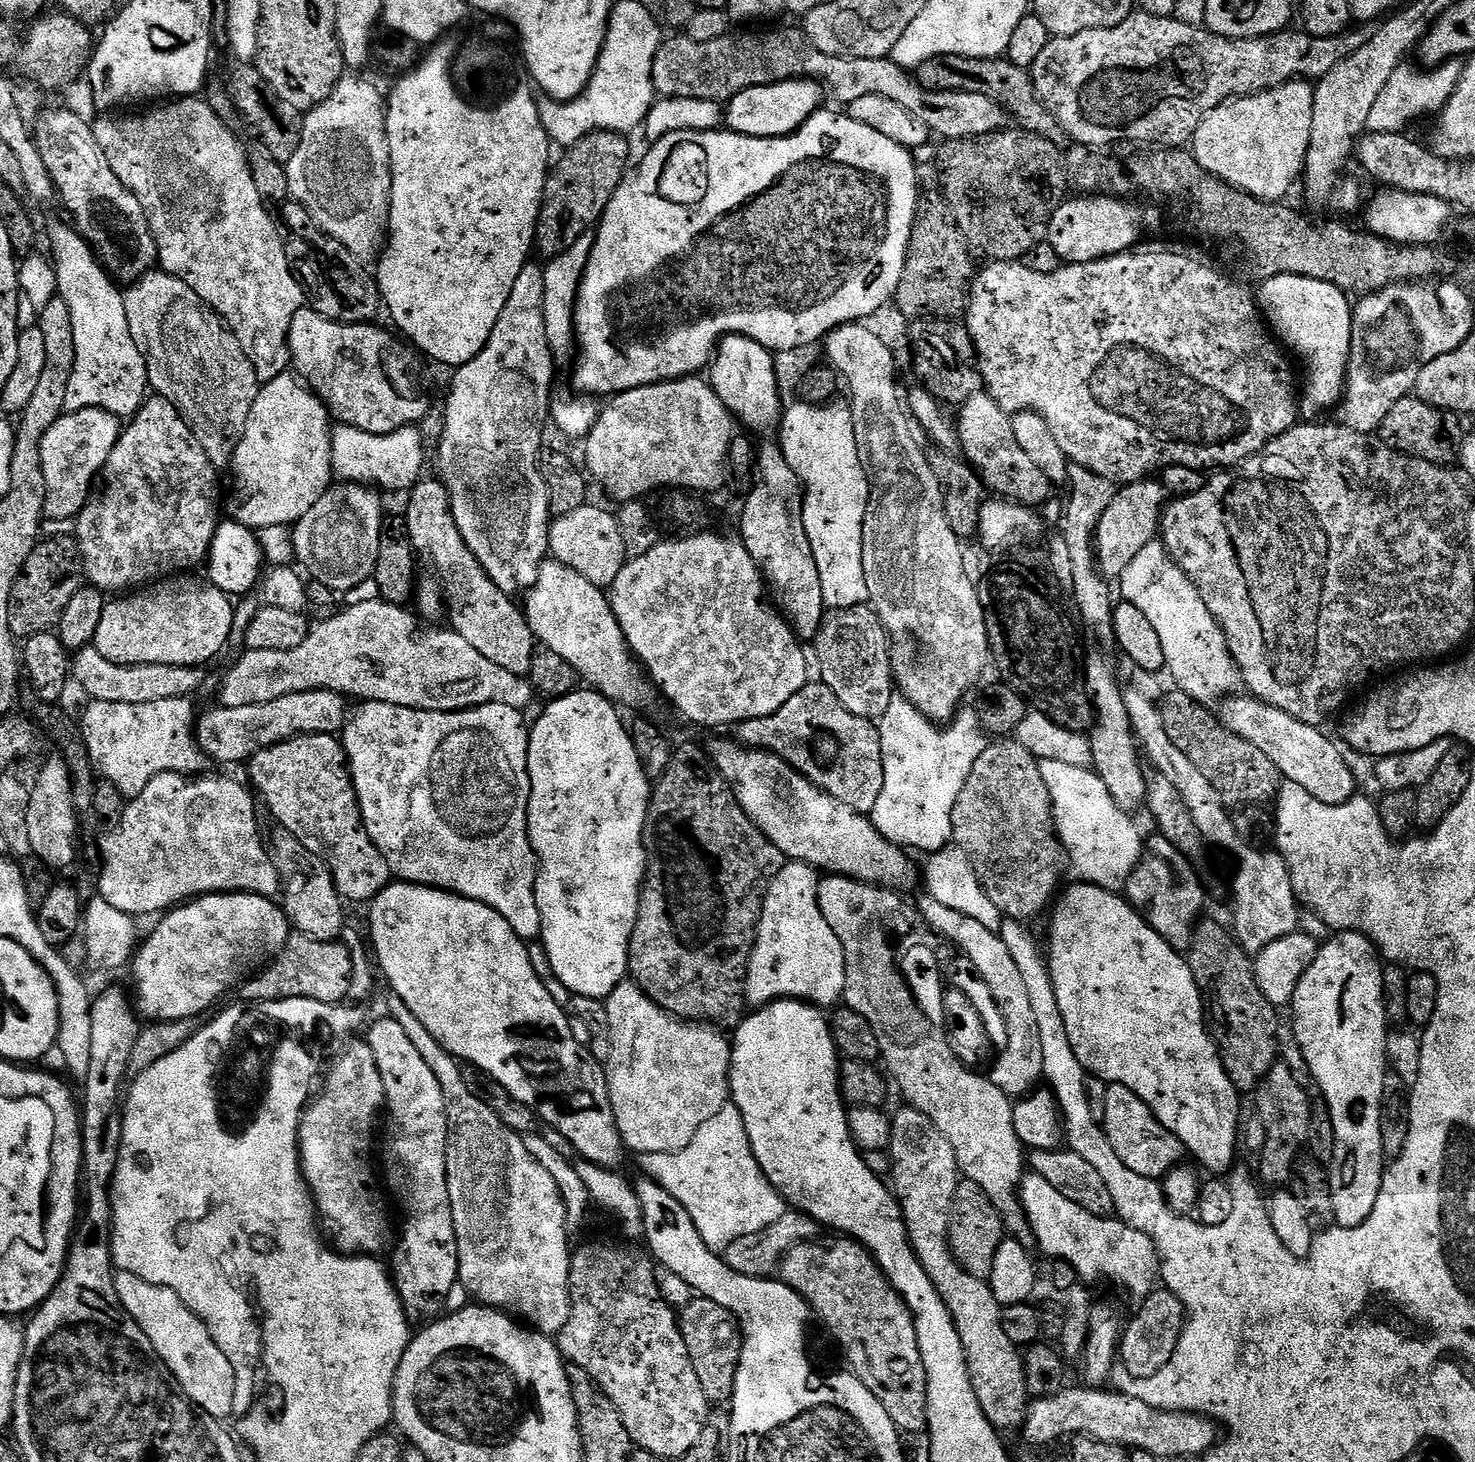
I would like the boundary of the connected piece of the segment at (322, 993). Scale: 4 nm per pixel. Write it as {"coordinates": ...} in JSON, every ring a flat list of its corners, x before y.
{"coordinates":[[293,931,275,961,269,963,259,975,243,981,237,987,236,995,238,994,242,1000,240,1002,244,1004,310,998,311,1001,338,1006,342,1004,342,1000,349,999,353,975,352,956,344,942,315,940,306,934]]}

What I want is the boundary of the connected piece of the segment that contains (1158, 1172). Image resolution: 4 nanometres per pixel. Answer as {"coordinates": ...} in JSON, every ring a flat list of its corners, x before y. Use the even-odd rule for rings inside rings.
{"coordinates":[[1110,1084,1103,1090,1102,1127,1110,1146,1114,1146,1114,1154,1118,1154,1118,1158,1122,1158,1122,1162,1126,1162,1126,1166,1130,1166,1134,1174,1142,1174,1151,1180,1166,1177,1183,1161,1180,1159,1185,1159,1186,1149,1183,1142,1170,1134,1170,1130,1166,1130,1162,1122,1158,1122,1150,1106,1146,1106,1146,1102,1142,1102,1142,1098,1134,1094,1134,1090,1121,1084]]}

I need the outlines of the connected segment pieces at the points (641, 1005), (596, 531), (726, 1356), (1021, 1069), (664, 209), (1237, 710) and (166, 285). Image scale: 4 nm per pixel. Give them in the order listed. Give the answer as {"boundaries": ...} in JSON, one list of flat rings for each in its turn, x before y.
{"boundaries":[[[625,982,614,989,613,992,611,992,611,994,606,997,606,1007,608,1010,608,1017,610,1018,610,1030,612,1031,612,1053,606,1062,606,1075,608,1077,608,1089,610,1090,610,1098,612,1099,612,1109,616,1115,616,1125,620,1131,620,1138,624,1141,625,1149,632,1151,633,1148,633,1150,636,1151,636,1154,649,1156,650,1154,666,1154,667,1152,677,1152,683,1148,688,1148,690,1146,690,1142,694,1142,694,1138,698,1134,698,1130,702,1130,702,1126,706,1122,710,1122,710,1118,714,1118,714,1114,721,1112,724,1108,724,1105,729,1103,730,1089,728,1087,728,1076,732,1072,732,1046,729,1037,724,1037,727,1035,725,1035,725,1033,721,1031,717,1025,709,1024,707,1022,689,1022,687,1020,681,1020,678,1016,673,1016,672,1013,666,1011,662,1005,657,1004,656,1001,653,1000,652,997,649,996,643,988,641,988,640,985,635,982]],[[585,506,574,510,569,516,556,516,553,519,550,529,550,552,557,560,561,560,566,566,578,570,582,578,594,582,598,587,608,590,611,589,614,578,622,574,626,561,630,556,630,548,626,543,626,533,621,528,621,521,611,516,604,508,592,508]],[[696,1298,679,1313,678,1319,682,1338,686,1338,686,1350,690,1350,690,1362,698,1370,698,1382,702,1382,709,1401,731,1401,742,1347,742,1329,736,1317,730,1310,718,1306,718,1302]],[[924,898,920,904,920,912,924,920,944,940,953,940,959,951,974,962,984,976,990,993,996,999,1005,1024,1009,1030,1009,1046,1006,1051,1008,1060,1000,1060,996,1069,990,1072,990,1079,998,1090,1002,1090,1009,1098,1023,1098,1029,1095,1041,1083,1044,1074,1042,1058,1042,1038,1038,1030,1038,1018,1034,1018,1034,1006,1030,1003,1030,993,1026,990,1026,981,1018,970,1018,962,1002,942,999,932,991,932,982,922,974,922,974,918,966,918,966,914,958,914,958,910,950,910,950,906,942,906,942,902]],[[827,110,815,112,812,119,805,123,804,127,797,130,795,135,784,137,748,137,735,134,720,136,721,134,681,134,679,136,664,136,658,142,651,145,652,152,644,156,644,168,640,168,636,173,625,179,623,184,618,186,610,206,604,211,604,217,594,232,593,251,589,256,587,271,584,272,584,279,580,283,580,295,576,298,574,311,576,311,576,336,580,339,580,361,576,364,576,373,573,374,572,380,576,383,576,392,587,394,592,398,611,398,626,390,634,390,642,386,657,384,663,380,677,380,683,376,695,376,703,373,711,365,721,340,726,336,745,336,762,346,766,346,773,353,792,352,795,348,808,348,811,344,819,345,827,337,828,333,840,328,843,324,853,322,867,321,867,316,875,314,879,308,884,308,893,303,898,284,902,278,902,272,906,266,908,258,908,247,912,241,912,228,916,225,918,209,922,204,922,195,920,196,920,180,916,177,918,165,915,159,910,158,909,153,901,149,899,144,893,144,890,138,877,136,874,130,862,126,862,122,851,118,836,120,836,116]],[[1240,694,1229,695,1219,705,1220,721,1234,734,1246,738,1246,742,1258,746,1258,750,1262,750,1262,754,1266,754,1266,758,1278,766,1281,777,1287,783,1302,786,1306,794,1327,804,1345,804,1357,795,1356,776,1351,766,1344,761,1343,754,1320,733,1323,731,1317,725,1298,722,1298,718,1270,706,1265,700,1257,700,1251,694,1236,695]],[[153,270,129,288,132,289,124,292,126,316,132,336,148,358,148,383,151,391,171,400,173,406,184,415,184,421,191,426,198,442,202,442,212,464,231,465,232,455,236,453,236,447,244,437,244,431,252,417,254,402,262,387,252,359,220,315,177,276,171,276,163,270]]]}

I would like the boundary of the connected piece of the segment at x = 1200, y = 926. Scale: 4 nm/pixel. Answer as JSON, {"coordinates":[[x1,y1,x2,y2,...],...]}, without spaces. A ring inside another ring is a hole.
{"coordinates":[[1216,920,1199,921,1196,924,1196,932,1192,935,1192,946,1186,959,1192,968,1196,985,1210,1009,1210,1024,1214,1029,1216,1047,1220,1049,1220,1061,1224,1064,1226,1074,1237,1092,1252,1094,1260,1087,1269,1070,1278,1063,1276,1051,1280,1048,1281,1013,1273,1008,1262,994,1256,981,1253,957,1245,952,1243,946,1236,941,1235,935,1225,925,1224,928]]}

